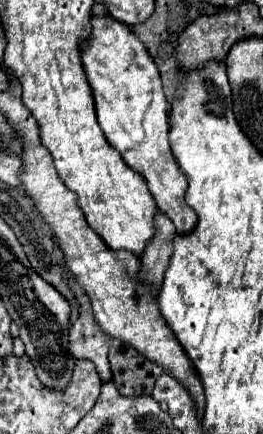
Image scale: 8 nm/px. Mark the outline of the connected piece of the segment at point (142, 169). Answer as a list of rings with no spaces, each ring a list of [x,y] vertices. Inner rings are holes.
[[[91,16],[91,34],[81,44],[81,54],[105,138],[121,154],[125,164],[145,178],[159,210],[171,218],[177,232],[191,232],[197,224],[197,214],[185,202],[189,182],[169,148],[169,104],[153,58],[133,30],[111,16]]]

